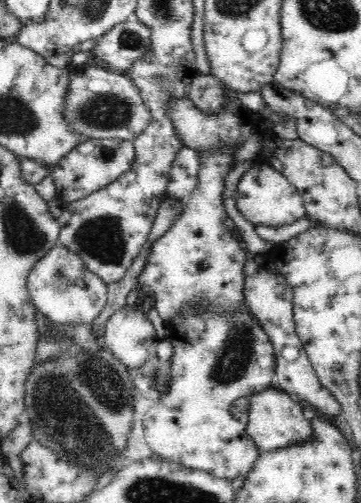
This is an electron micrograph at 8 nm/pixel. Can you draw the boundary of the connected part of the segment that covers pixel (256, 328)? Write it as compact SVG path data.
M192 306L166 326L166 338L174 346L171 384L143 419L145 441L166 462L180 463L229 481L248 477L260 457L260 449L247 436L240 421L234 419L230 407L240 397L251 397L273 387L276 358L268 332L247 308L228 314Z

